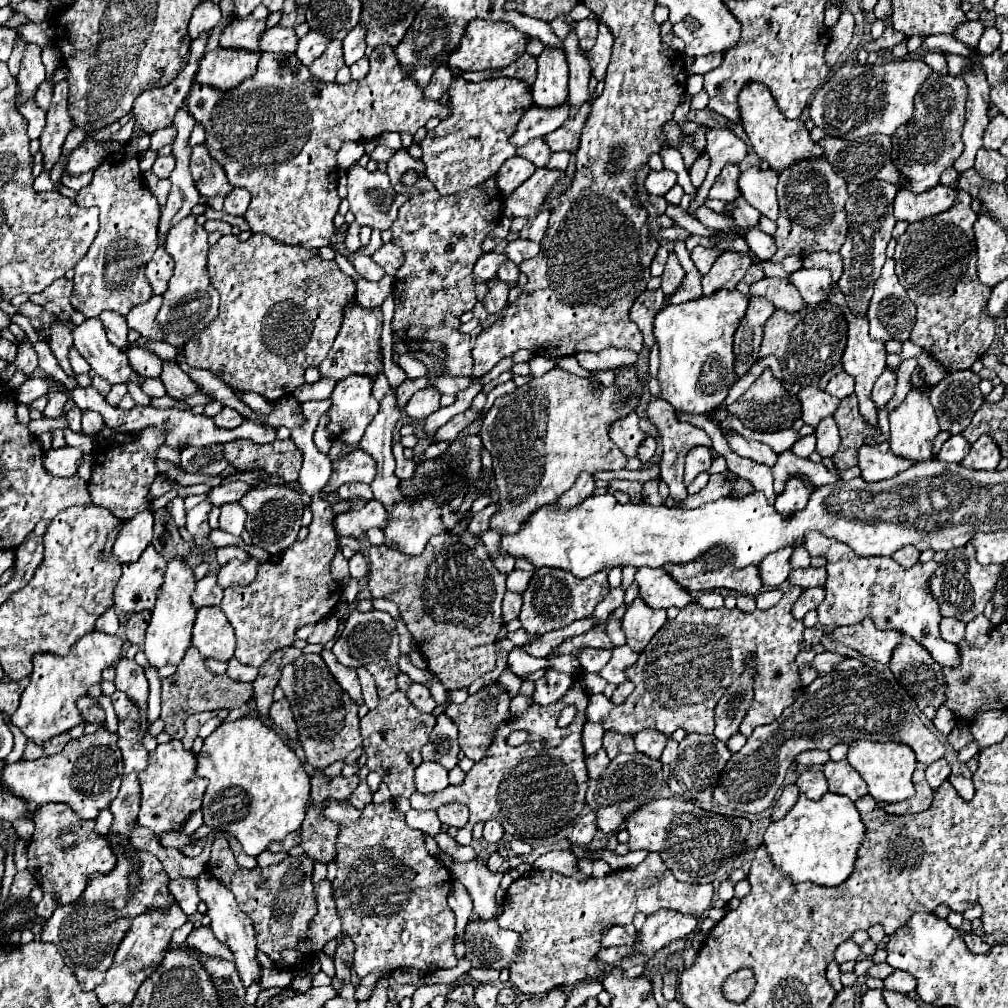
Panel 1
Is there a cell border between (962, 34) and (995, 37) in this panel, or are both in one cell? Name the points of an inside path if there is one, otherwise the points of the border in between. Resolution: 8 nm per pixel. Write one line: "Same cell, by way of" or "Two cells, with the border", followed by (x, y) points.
Two cells, with the border (975, 50), (986, 28)

